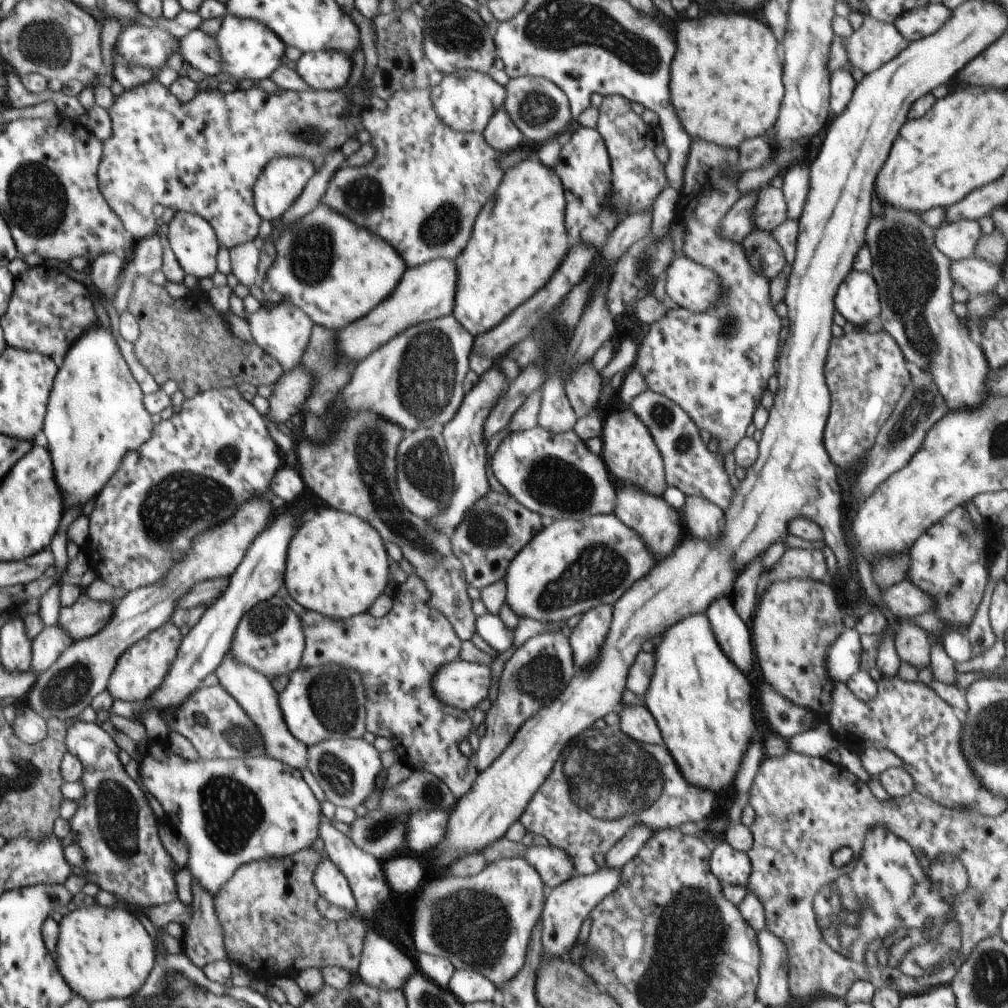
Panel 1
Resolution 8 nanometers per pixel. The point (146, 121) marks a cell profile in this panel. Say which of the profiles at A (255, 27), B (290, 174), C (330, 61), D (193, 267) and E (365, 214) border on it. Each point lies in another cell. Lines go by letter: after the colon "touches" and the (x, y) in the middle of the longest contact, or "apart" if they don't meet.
A: touches (252, 83)
B: touches (263, 169)
C: touches (324, 89)
D: touches (205, 221)
E: touches (358, 122)

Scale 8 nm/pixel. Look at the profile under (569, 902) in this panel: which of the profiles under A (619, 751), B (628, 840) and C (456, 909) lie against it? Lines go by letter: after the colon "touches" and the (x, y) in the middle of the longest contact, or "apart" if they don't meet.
A: touches (582, 874)
B: touches (612, 867)
C: touches (543, 908)

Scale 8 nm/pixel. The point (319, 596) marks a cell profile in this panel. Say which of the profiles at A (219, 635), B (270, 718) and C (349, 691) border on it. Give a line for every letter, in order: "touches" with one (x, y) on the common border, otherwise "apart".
A: touches (288, 545)
B: apart
C: apart

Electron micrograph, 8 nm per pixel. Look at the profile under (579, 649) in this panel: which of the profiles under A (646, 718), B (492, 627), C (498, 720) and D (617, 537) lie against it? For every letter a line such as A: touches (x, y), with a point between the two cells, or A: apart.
A: apart
B: apart
C: touches (572, 653)
D: touches (597, 606)

